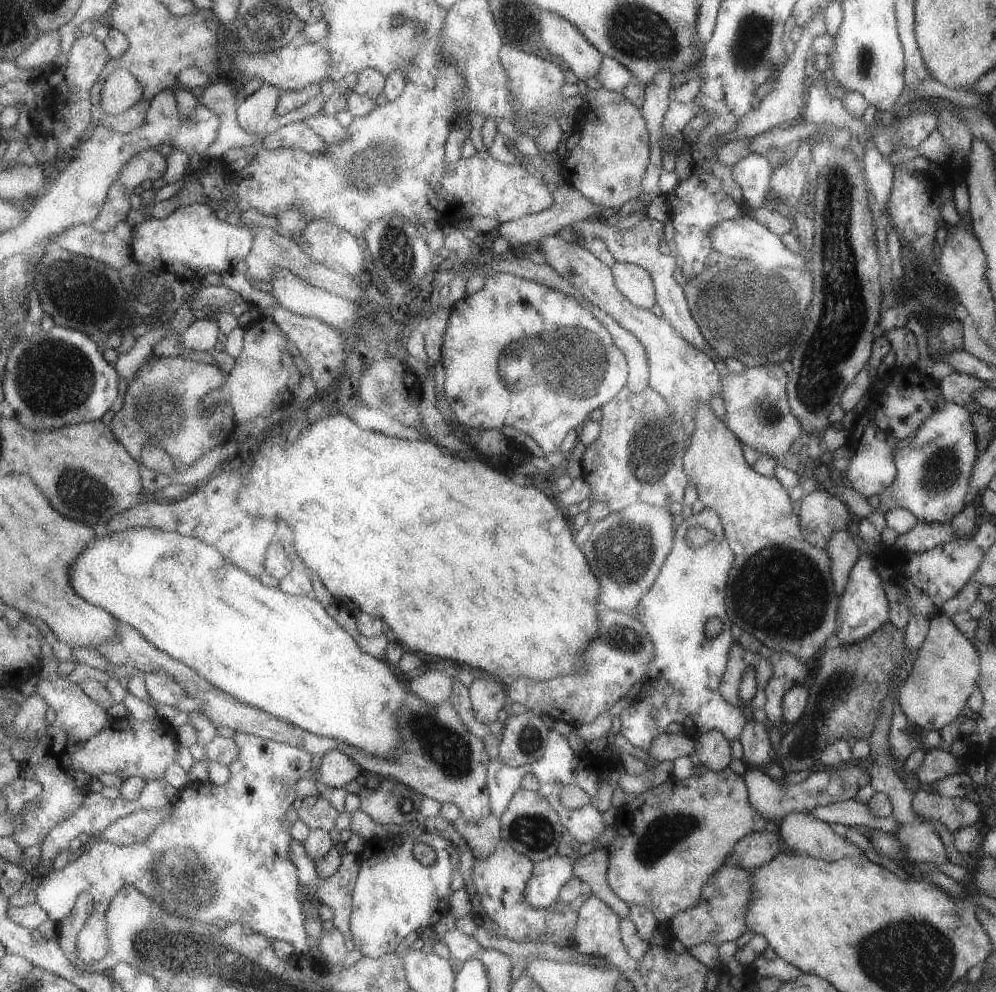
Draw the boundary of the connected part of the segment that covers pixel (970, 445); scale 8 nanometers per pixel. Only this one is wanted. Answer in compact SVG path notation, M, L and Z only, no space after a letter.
M946 402L944 408L936 408L912 436L901 436L894 444L895 480L879 495L878 510L883 514L892 508L902 508L920 523L949 522L966 507L964 498L978 454L970 412L960 404Z

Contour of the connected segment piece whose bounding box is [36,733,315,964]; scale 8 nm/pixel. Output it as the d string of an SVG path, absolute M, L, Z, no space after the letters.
M237 733L233 738L240 746L240 758L232 764L232 777L226 786L219 786L211 779L190 784L186 789L179 790L172 803L172 816L154 830L147 842L122 846L107 842L94 844L75 862L63 870L50 873L42 880L37 890L36 903L58 925L74 911L82 894L88 893L93 897L95 904L92 918L84 924L84 930L80 930L76 941L76 955L84 963L101 962L110 953L107 912L116 896L130 885L154 898L158 904L168 906L168 910L194 918L200 923L218 924L219 927L242 924L248 931L291 945L300 944L302 940L308 941L308 914L302 895L304 887L300 881L300 868L290 858L292 842L296 839L292 836L294 822L288 818L288 812L298 798L298 782L313 770L312 760L315 755L298 746L251 733Z

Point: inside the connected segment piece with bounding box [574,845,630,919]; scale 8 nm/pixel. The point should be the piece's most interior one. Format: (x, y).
(592, 869)

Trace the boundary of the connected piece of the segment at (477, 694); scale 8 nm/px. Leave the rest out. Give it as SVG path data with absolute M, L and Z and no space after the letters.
M479 676L474 678L468 688L472 707L478 719L482 722L494 722L506 704L502 686L498 682L492 682L492 680L486 680L486 678Z

